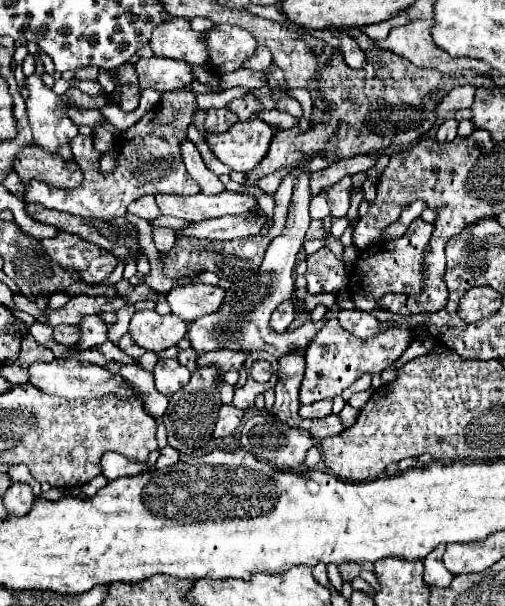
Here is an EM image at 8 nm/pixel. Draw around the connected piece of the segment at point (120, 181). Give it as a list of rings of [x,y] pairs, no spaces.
[[[191,89],[185,91],[173,91],[163,93],[161,103],[153,107],[149,113],[141,117],[133,127],[123,131],[119,137],[121,143],[121,159],[117,161],[117,169],[111,175],[99,173],[99,159],[101,153],[93,149],[93,137],[81,135],[71,141],[71,151],[74,161],[83,169],[85,179],[75,189],[53,189],[43,181],[31,179],[23,185],[23,201],[25,203],[39,203],[49,209],[65,211],[71,215],[91,217],[91,219],[103,219],[113,221],[115,217],[123,217],[127,213],[127,205],[135,201],[137,197],[149,193],[173,193],[173,195],[193,195],[199,193],[199,185],[191,179],[191,175],[185,169],[183,157],[179,153],[179,141],[183,141],[187,125],[193,121],[193,109],[195,105],[195,93]]]

